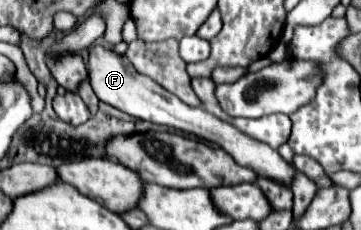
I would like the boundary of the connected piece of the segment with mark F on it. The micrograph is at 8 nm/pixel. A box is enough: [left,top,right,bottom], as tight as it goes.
[87,46,295,188]

